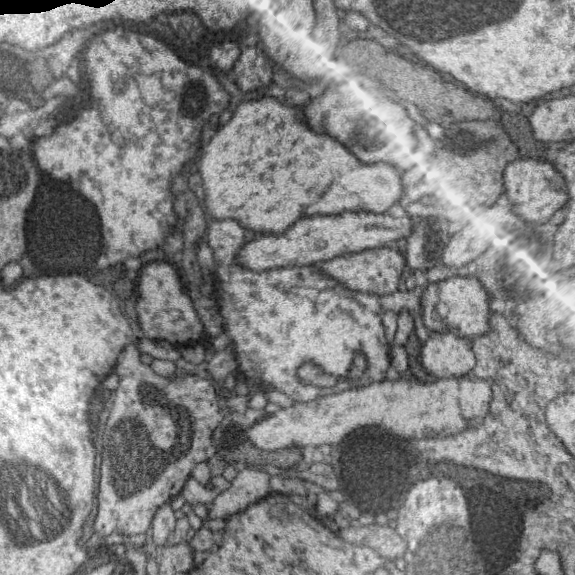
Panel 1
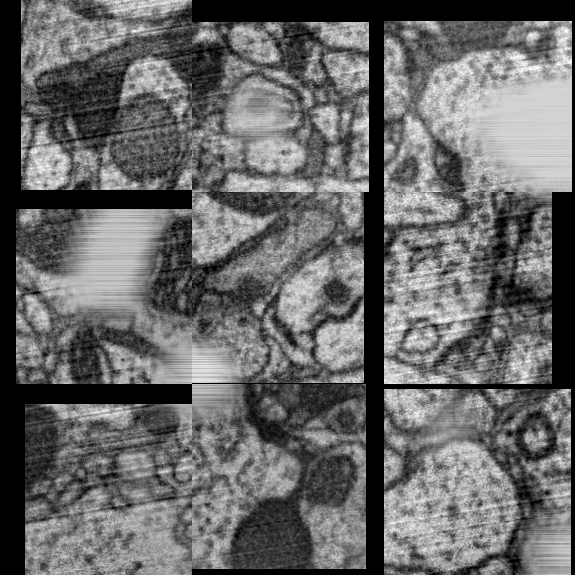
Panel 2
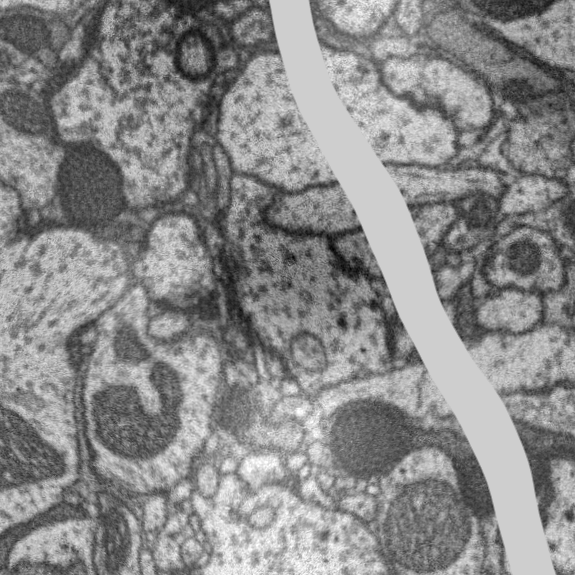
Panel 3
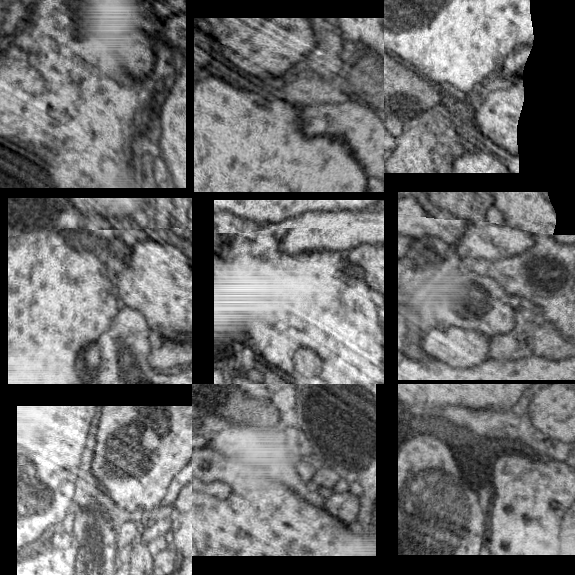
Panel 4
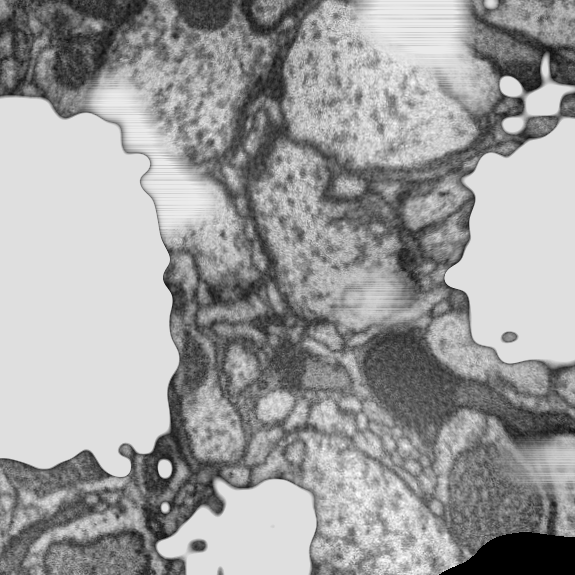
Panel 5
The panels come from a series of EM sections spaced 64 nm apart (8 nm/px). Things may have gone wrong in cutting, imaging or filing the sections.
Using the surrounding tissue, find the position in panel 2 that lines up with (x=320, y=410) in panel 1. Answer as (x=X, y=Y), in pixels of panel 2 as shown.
(x=412, y=372)

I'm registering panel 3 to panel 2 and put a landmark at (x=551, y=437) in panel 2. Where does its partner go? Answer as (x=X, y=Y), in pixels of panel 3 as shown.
(x=179, y=57)

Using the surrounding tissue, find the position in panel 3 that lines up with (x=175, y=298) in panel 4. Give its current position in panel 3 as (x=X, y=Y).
(x=182, y=268)

